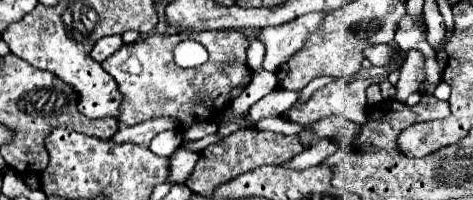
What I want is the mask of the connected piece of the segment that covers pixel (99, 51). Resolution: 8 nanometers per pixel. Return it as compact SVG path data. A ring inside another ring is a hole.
M110 35L110 37L102 37L94 49L90 51L90 57L96 61L96 63L102 63L106 57L110 57L114 51L118 51L122 47L122 37L120 35Z

